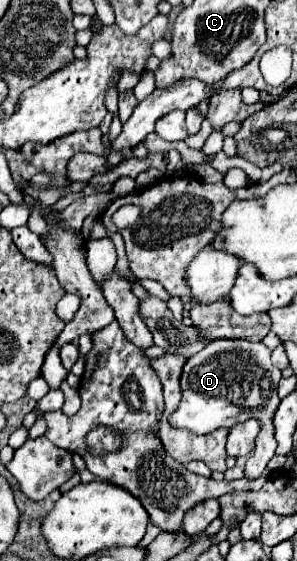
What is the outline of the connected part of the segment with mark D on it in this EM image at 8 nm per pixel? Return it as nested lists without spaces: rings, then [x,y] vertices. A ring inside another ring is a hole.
[[[217,339],[207,343],[197,355],[187,359],[181,375],[183,401],[171,415],[173,427],[183,427],[193,433],[211,433],[227,425],[227,417],[255,417],[261,423],[257,435],[257,451],[245,465],[245,477],[257,479],[269,459],[275,455],[277,441],[273,435],[273,415],[279,407],[277,387],[281,371],[271,363],[271,349],[263,343],[245,339]]]

